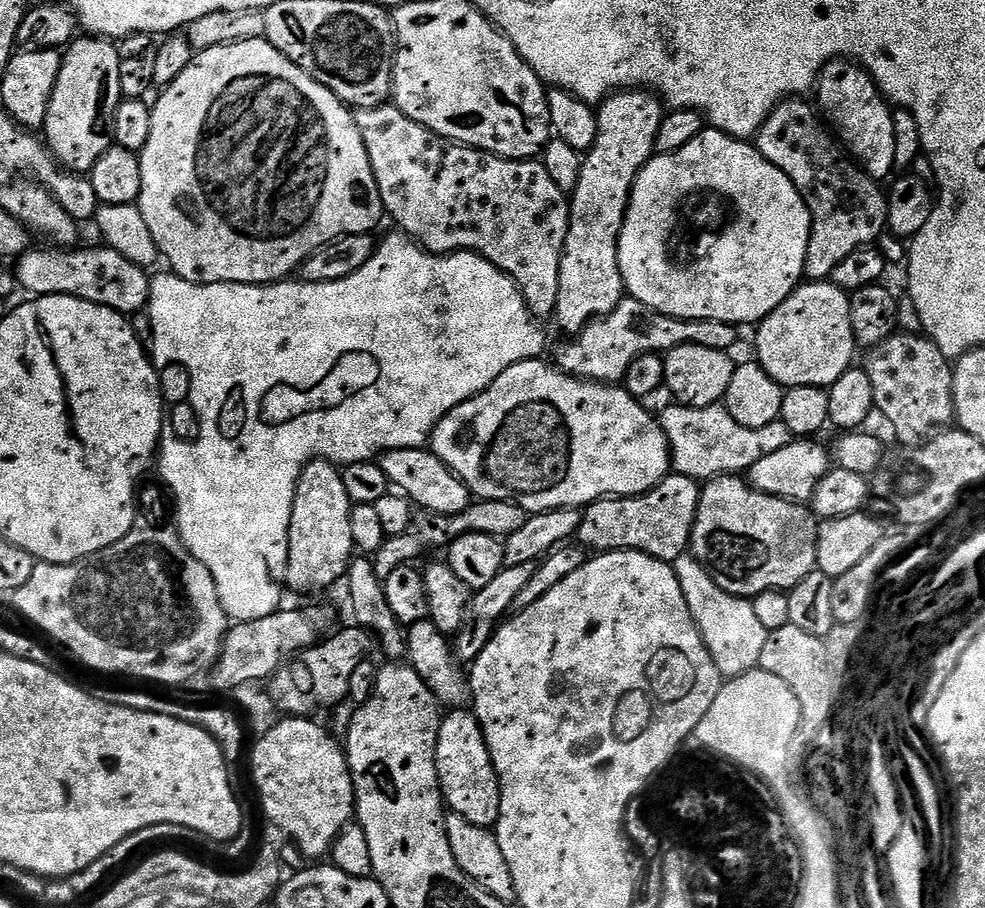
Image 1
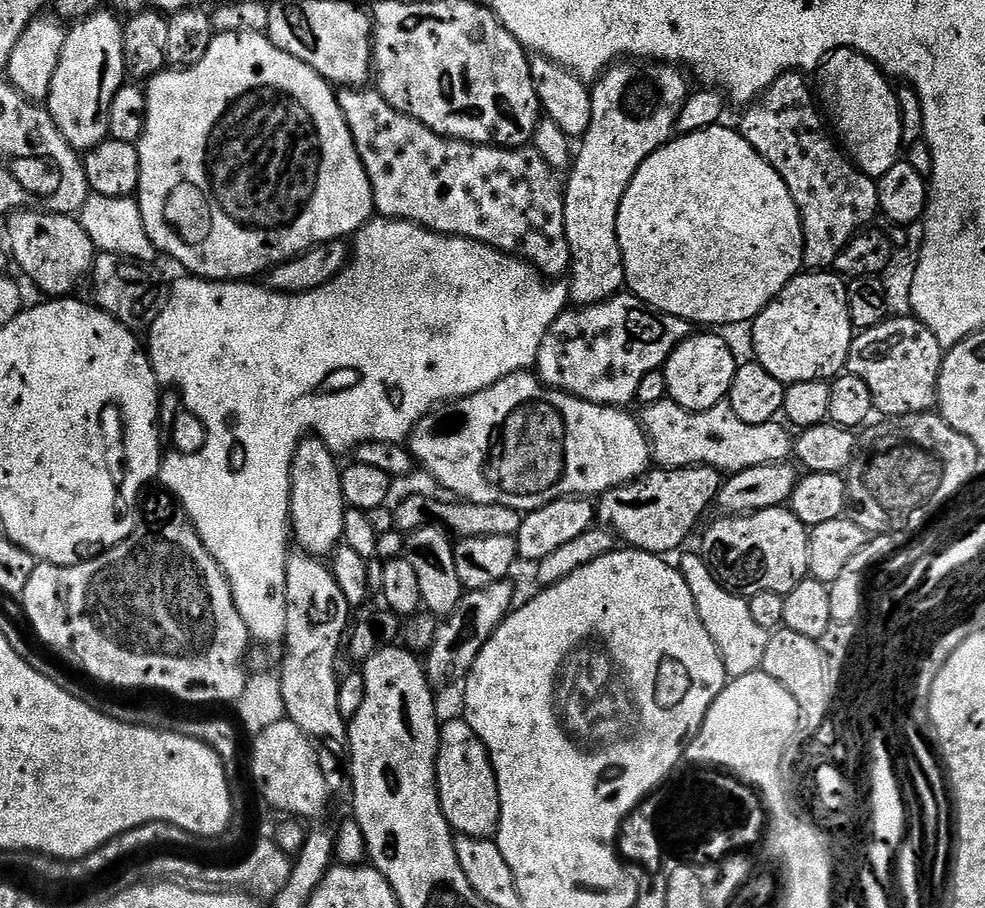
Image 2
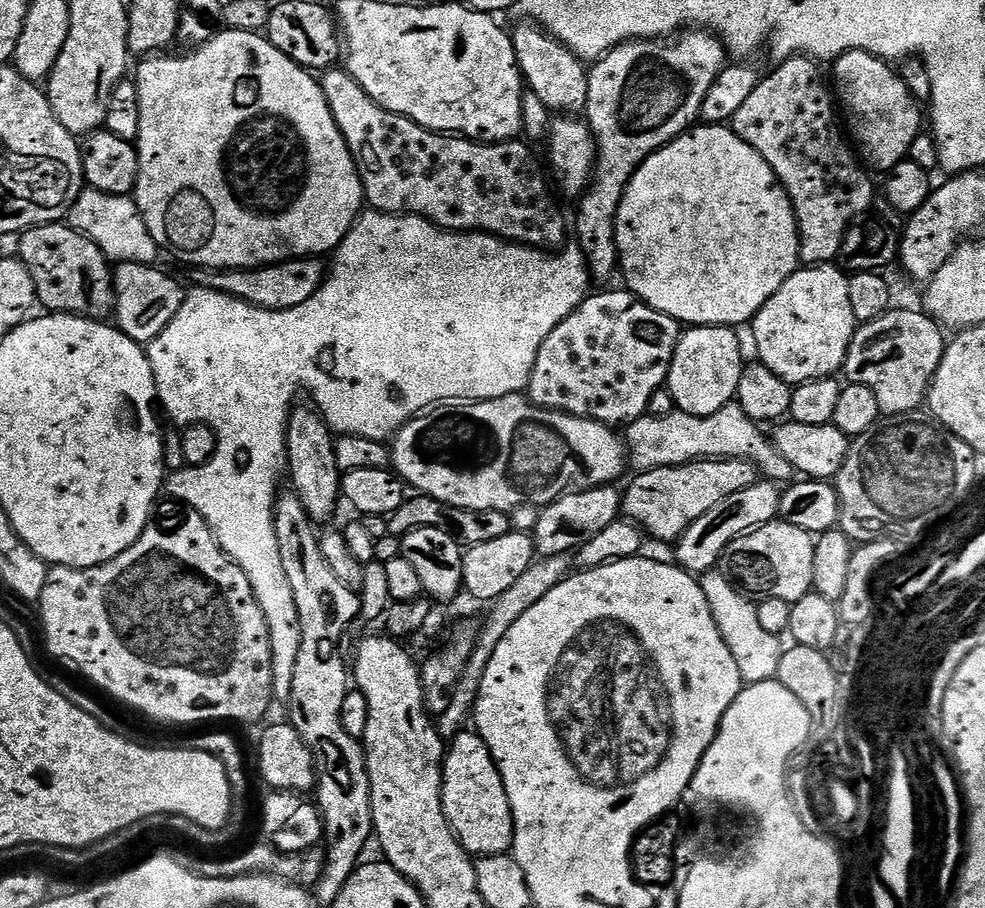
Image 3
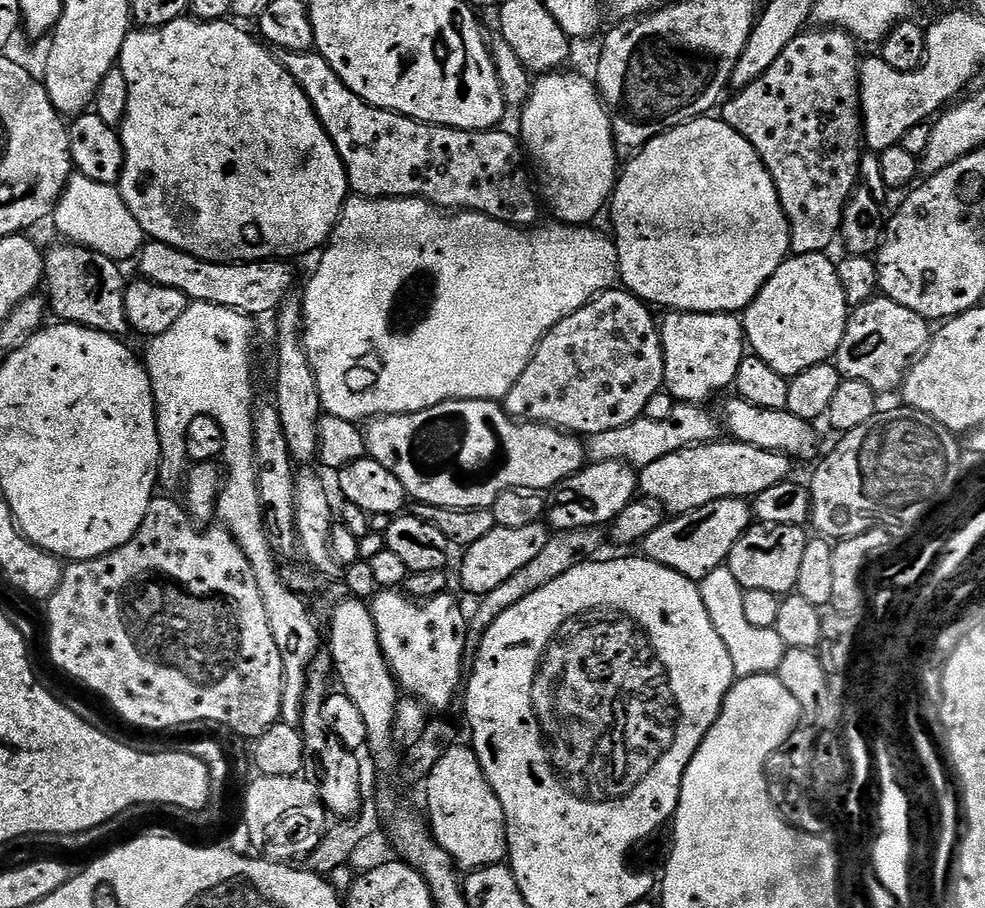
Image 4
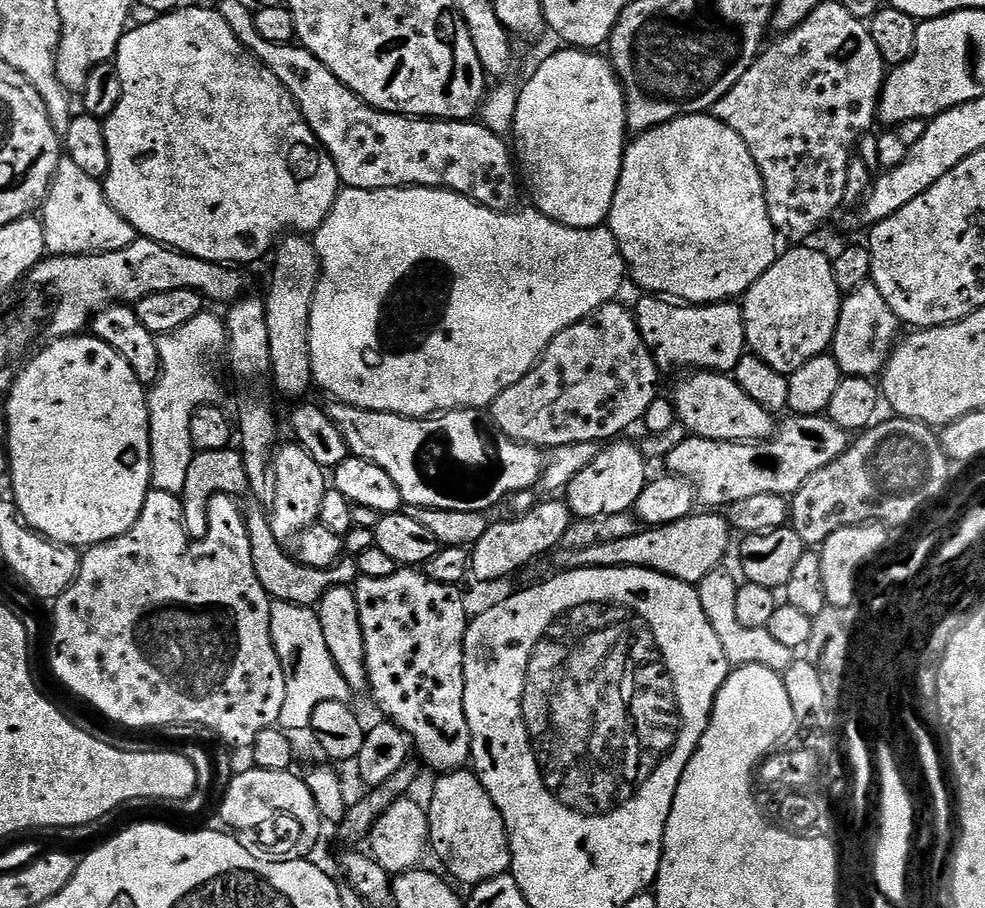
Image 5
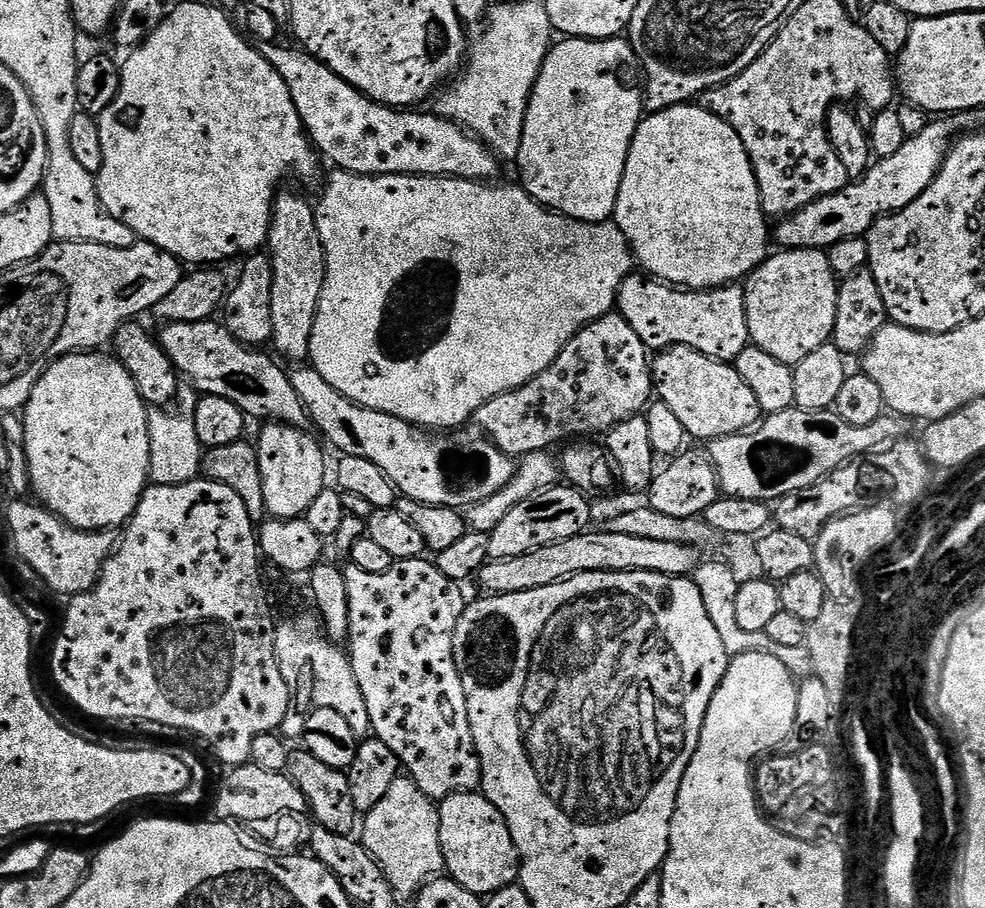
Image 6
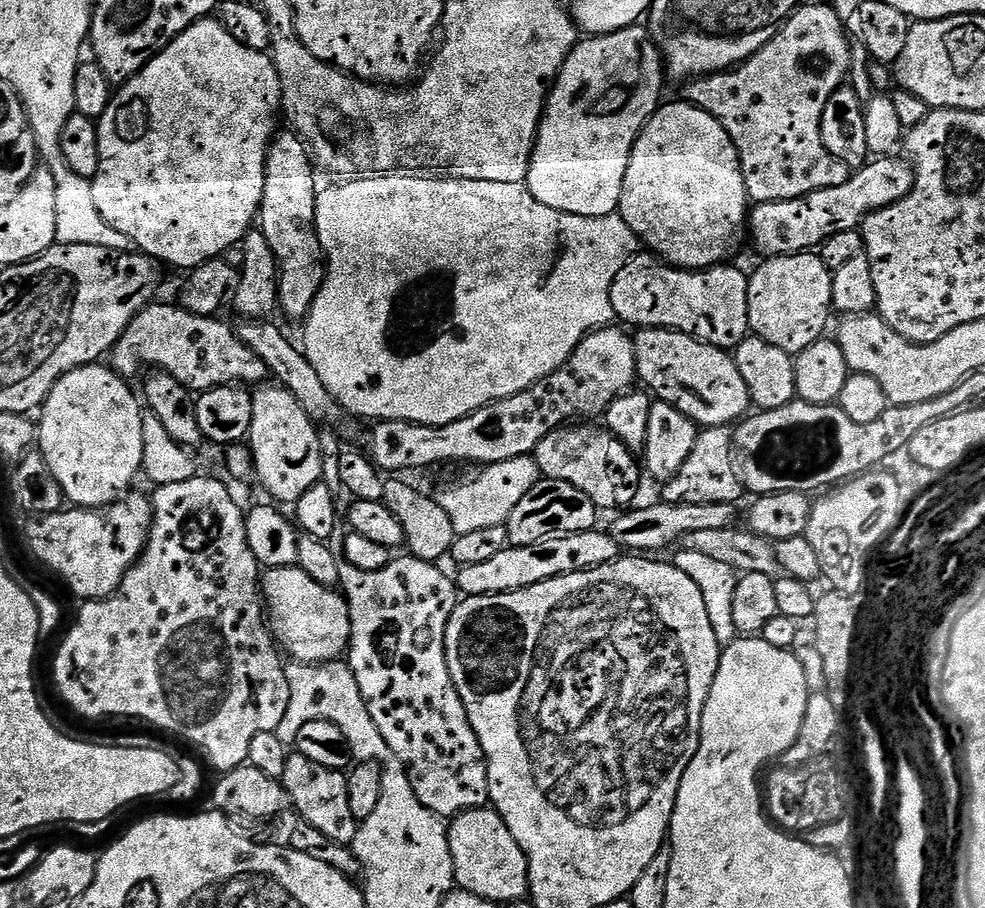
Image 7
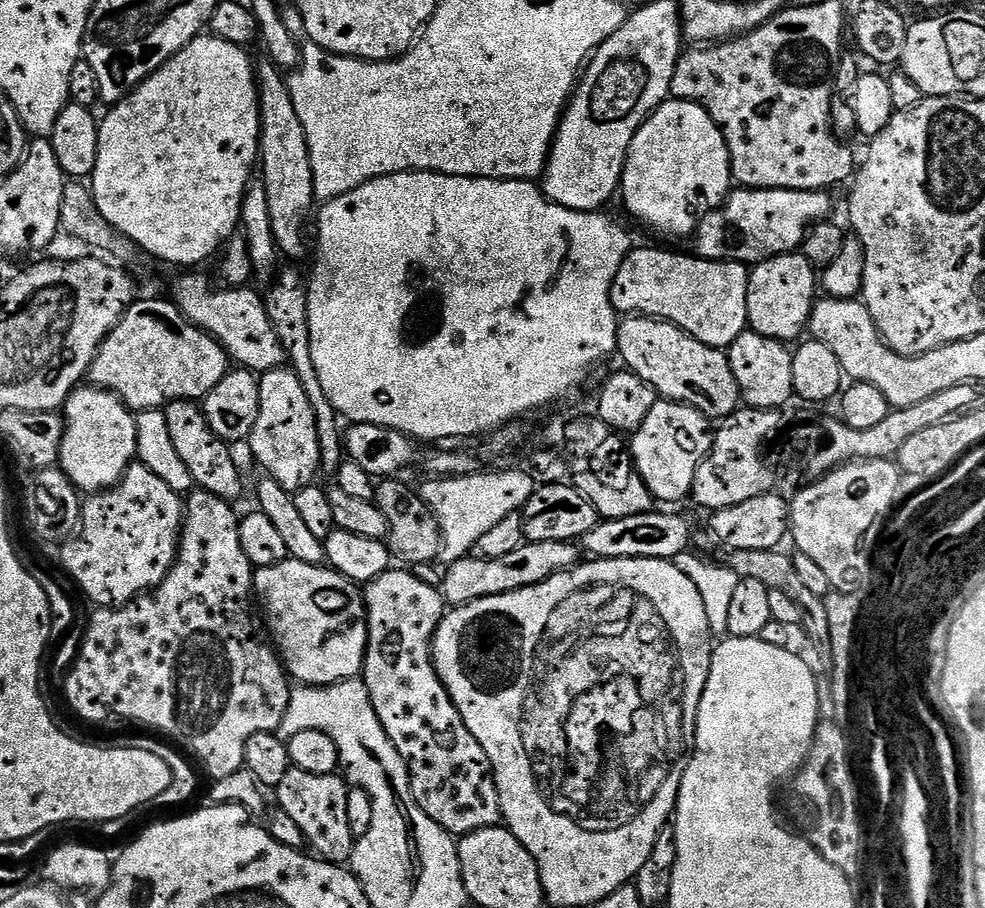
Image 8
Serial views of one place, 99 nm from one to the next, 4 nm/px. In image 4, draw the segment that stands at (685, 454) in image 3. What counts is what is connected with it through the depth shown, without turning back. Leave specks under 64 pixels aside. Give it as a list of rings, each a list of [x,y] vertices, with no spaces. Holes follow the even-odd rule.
[[[677,403],[674,410],[671,411],[668,418],[652,420],[643,417],[633,423],[628,423],[624,427],[615,430],[602,431],[600,434],[594,434],[587,437],[584,442],[585,459],[589,463],[601,464],[604,461],[620,461],[641,468],[649,465],[650,462],[656,462],[658,458],[665,457],[666,454],[676,453],[680,449],[690,448],[696,444],[711,443],[717,439],[717,432],[720,431],[717,419],[715,420],[699,405]]]

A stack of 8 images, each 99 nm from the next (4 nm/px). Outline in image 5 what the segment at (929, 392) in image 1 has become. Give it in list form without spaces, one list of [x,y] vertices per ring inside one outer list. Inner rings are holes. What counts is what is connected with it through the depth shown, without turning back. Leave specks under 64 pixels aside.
[[[869,282],[841,299],[838,326],[834,330],[830,354],[838,362],[844,376],[876,378],[883,373],[888,357],[898,343],[900,331],[902,325],[894,310],[886,306],[886,298],[882,298],[878,286]]]

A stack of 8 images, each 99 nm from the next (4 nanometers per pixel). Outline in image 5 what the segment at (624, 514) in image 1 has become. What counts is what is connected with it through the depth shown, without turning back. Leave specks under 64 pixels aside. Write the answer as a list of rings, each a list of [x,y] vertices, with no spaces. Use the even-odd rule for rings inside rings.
[[[792,414],[787,418],[789,420],[779,421],[775,438],[750,444],[718,442],[689,435],[688,440],[681,439],[676,448],[667,454],[667,471],[689,480],[696,491],[697,501],[708,510],[720,510],[739,502],[741,498],[751,498],[757,494],[778,494],[791,498],[802,482],[810,478],[810,474],[822,470],[822,466],[830,466],[834,458],[848,449],[850,436],[826,414]]]

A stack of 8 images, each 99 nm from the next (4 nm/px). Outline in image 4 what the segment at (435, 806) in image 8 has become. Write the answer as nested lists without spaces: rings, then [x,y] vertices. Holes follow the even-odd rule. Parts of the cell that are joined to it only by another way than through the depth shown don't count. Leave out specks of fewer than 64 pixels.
[[[380,590],[370,600],[378,642],[392,677],[403,691],[405,688],[432,708],[451,706],[462,688],[460,672],[465,671],[468,620],[459,602],[450,595],[419,600],[400,590]]]

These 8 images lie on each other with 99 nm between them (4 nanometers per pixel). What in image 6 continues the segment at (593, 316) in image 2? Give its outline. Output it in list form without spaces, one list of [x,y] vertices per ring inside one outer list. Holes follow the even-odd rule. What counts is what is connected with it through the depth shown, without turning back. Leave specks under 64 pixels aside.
[[[609,314],[588,324],[530,382],[520,388],[510,390],[498,398],[483,404],[474,417],[474,424],[481,428],[483,435],[492,441],[492,445],[508,456],[521,458],[534,451],[551,449],[551,444],[559,440],[571,441],[573,438],[596,438],[596,435],[607,434],[614,426],[630,418],[641,415],[653,399],[652,366],[650,349],[634,334],[626,318],[619,314]]]

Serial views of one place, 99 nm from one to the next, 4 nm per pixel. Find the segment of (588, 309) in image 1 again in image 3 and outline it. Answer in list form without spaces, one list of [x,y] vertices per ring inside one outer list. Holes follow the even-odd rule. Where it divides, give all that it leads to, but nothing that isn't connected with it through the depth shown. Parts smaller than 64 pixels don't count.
[[[680,30],[671,36],[657,38],[654,40],[625,40],[622,44],[617,44],[615,48],[605,52],[599,60],[591,65],[588,74],[588,102],[586,105],[586,125],[591,132],[591,137],[595,145],[595,163],[591,171],[590,183],[587,185],[586,191],[579,197],[580,205],[576,208],[576,236],[575,243],[579,244],[584,252],[584,261],[587,264],[587,271],[593,277],[604,280],[611,272],[615,273],[618,268],[618,257],[616,255],[616,211],[620,205],[620,199],[624,197],[624,187],[628,185],[628,180],[634,175],[636,169],[639,168],[641,162],[647,158],[651,152],[658,151],[659,148],[669,144],[678,136],[684,135],[689,131],[692,119],[700,116],[700,106],[706,96],[706,90],[714,84],[719,78],[720,73],[726,67],[726,53],[724,51],[724,43],[719,36],[707,30]]]

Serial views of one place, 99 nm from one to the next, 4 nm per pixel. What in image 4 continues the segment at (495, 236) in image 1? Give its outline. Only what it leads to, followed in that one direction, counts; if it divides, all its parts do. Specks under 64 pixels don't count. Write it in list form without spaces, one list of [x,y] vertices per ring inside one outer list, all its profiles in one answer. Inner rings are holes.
[[[315,50],[281,51],[278,59],[280,65],[298,82],[298,86],[302,86],[306,98],[310,98],[326,134],[330,134],[342,158],[349,189],[355,195],[366,196],[370,200],[426,200],[441,210],[480,212],[483,216],[517,226],[532,226],[539,221],[536,220],[540,216],[540,208],[536,205],[538,192],[529,169],[524,169],[526,156],[521,141],[515,135],[512,137],[510,133],[501,130],[463,132],[457,128],[442,128],[439,124],[423,124],[421,120],[412,120],[409,116],[385,108],[375,108],[373,104],[358,98],[358,94],[354,94],[354,90],[350,90],[346,82],[338,78],[338,74],[334,74],[326,58],[322,58]]]

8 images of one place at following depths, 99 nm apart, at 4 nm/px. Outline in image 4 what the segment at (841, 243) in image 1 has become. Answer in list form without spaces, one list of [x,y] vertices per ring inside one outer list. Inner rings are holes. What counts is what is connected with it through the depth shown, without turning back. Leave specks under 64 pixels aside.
[[[824,26],[816,30],[820,32],[812,31],[805,30],[796,36],[794,42],[790,42],[790,46],[786,46],[786,50],[782,50],[782,54],[778,54],[778,62],[774,62],[774,66],[770,66],[770,70],[766,70],[766,74],[762,74],[762,78],[758,78],[750,86],[739,89],[735,93],[736,97],[728,105],[726,105],[727,103],[723,105],[723,108],[725,108],[724,112],[722,112],[722,119],[735,132],[742,134],[742,138],[746,138],[746,142],[750,142],[750,146],[754,146],[754,150],[762,158],[762,162],[778,190],[778,198],[782,202],[782,210],[786,214],[788,225],[790,226],[791,251],[797,256],[814,254],[815,252],[827,253],[832,240],[834,244],[840,231],[840,223],[842,222],[842,214],[844,213],[846,202],[852,197],[853,190],[858,186],[859,180],[856,179],[860,176],[860,148],[862,149],[862,117],[860,115],[861,45],[855,36],[851,36],[849,32],[841,32],[839,28]]]

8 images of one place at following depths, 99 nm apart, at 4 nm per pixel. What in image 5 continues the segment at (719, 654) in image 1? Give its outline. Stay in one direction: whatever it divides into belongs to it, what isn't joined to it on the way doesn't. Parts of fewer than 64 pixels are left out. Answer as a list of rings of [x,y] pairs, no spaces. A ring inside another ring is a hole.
[[[717,570],[706,574],[698,585],[702,610],[706,610],[706,618],[710,618],[710,626],[714,626],[714,634],[718,634],[718,642],[722,642],[722,650],[726,650],[726,658],[733,669],[746,666],[766,666],[766,670],[774,670],[783,674],[794,659],[793,649],[781,646],[770,638],[767,628],[751,628],[738,622],[738,614],[734,607],[734,598],[738,587],[735,580],[725,570]]]

